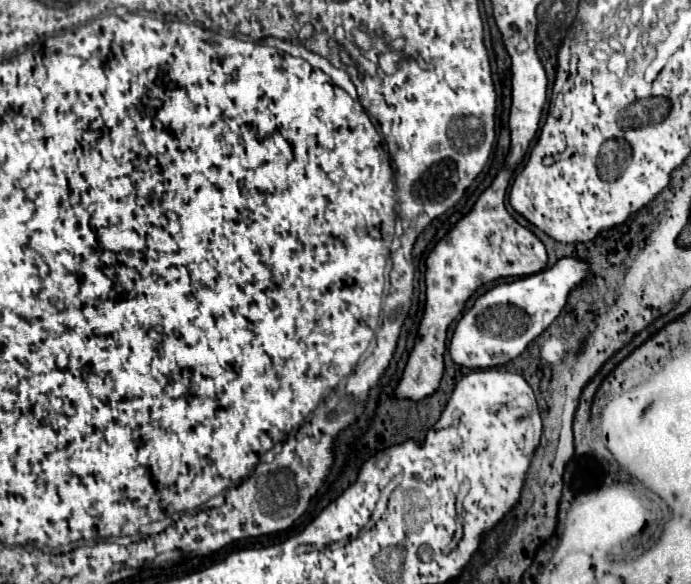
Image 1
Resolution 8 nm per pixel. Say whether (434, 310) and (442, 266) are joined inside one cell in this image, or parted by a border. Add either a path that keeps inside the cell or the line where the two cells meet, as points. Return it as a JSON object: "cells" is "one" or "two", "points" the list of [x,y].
{"cells":"one","points":[[441,288]]}

